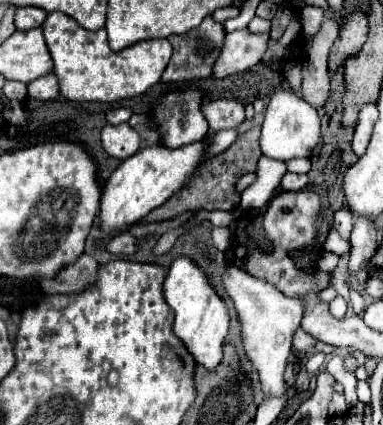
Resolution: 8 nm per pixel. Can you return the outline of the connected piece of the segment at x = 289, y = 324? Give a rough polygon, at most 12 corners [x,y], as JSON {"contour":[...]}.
{"contour":[[225,269],[263,401],[287,397],[305,299]]}

